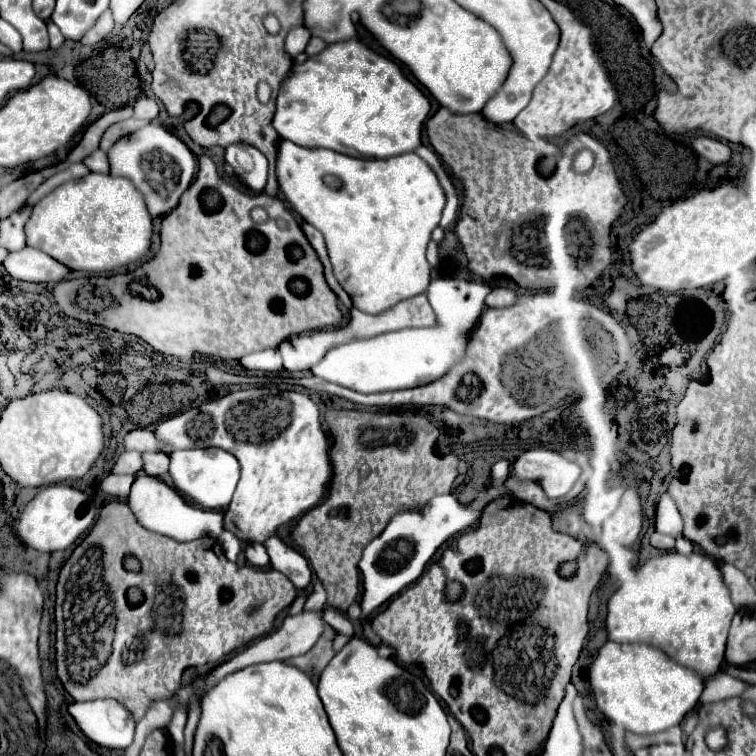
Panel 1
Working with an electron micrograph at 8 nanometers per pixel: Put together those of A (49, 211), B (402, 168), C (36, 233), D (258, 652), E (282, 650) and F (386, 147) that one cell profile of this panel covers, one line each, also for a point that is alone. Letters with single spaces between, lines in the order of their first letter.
A C
B
D E
F

